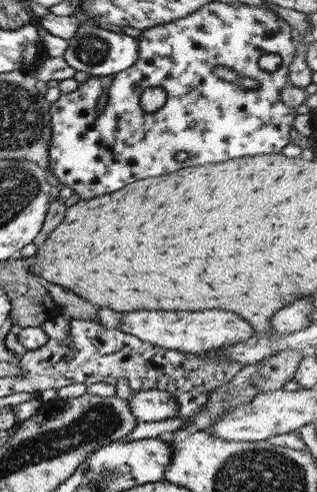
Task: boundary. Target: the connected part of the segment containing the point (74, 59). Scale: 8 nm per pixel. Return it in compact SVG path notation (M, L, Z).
M82 24L69 39L69 46L63 56L76 71L86 71L90 76L110 76L132 67L138 61L138 40L124 32Z

